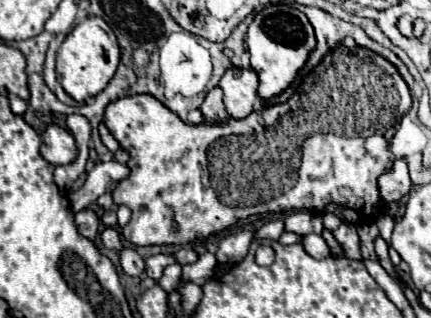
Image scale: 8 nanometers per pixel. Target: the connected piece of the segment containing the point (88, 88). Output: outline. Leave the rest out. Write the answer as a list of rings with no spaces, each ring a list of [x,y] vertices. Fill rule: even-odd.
[[[89,16],[83,22],[79,22],[63,40],[57,52],[57,80],[71,98],[83,102],[85,98],[99,94],[109,84],[117,70],[119,56],[119,44],[109,24],[103,18]]]

